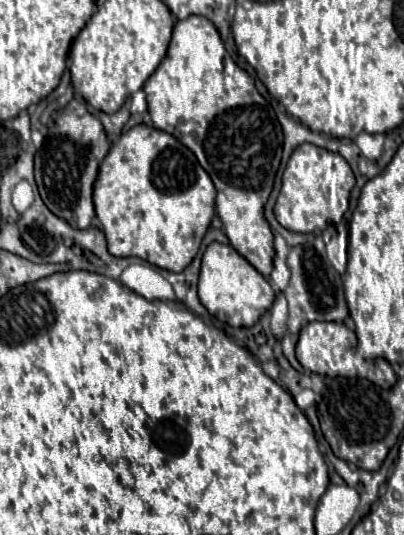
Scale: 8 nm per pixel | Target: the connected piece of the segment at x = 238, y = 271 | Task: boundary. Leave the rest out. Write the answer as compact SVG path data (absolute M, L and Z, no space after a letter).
M213 241L207 245L201 261L199 299L207 307L207 311L219 321L225 321L233 327L251 327L273 305L275 293L269 281L231 245Z

